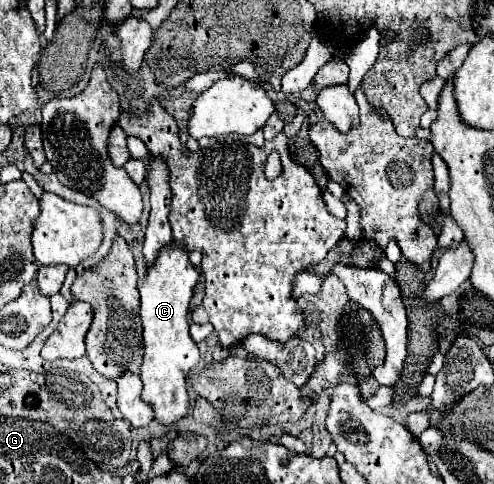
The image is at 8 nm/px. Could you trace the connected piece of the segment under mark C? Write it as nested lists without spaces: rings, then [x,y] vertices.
[[[170,242],[168,248],[160,250],[156,264],[148,268],[146,280],[140,286],[140,320],[144,328],[142,398],[154,406],[156,420],[162,424],[172,424],[188,414],[186,374],[200,362],[200,350],[188,334],[188,304],[196,280],[198,272],[188,260],[188,250]]]

